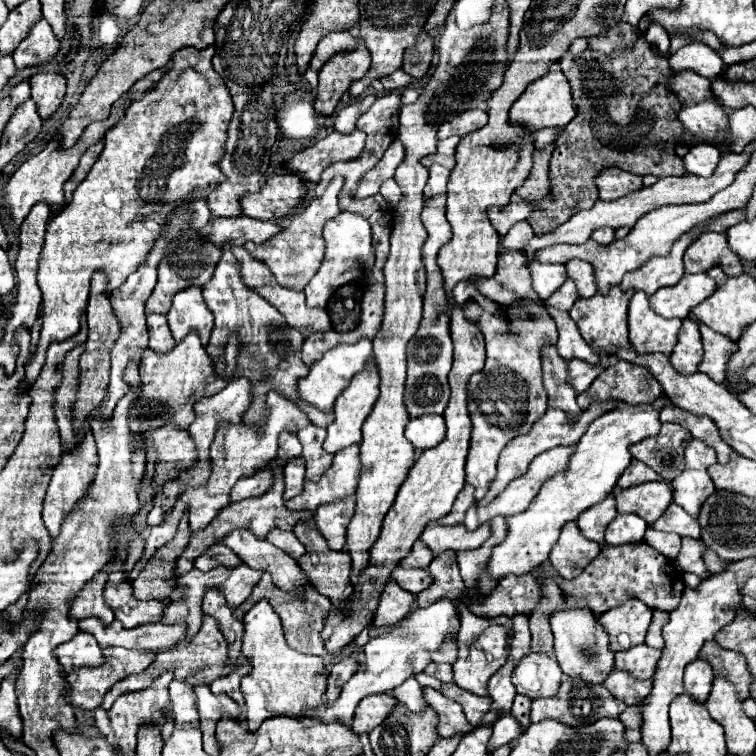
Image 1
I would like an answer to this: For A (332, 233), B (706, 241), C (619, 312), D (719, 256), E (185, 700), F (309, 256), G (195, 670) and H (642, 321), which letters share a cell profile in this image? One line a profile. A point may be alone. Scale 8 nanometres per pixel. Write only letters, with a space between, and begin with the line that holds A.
A
B D
C
E
F
G
H

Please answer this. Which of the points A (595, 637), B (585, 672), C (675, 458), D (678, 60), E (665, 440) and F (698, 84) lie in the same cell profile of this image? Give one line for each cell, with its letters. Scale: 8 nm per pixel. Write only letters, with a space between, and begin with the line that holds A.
A B
C E
D
F

